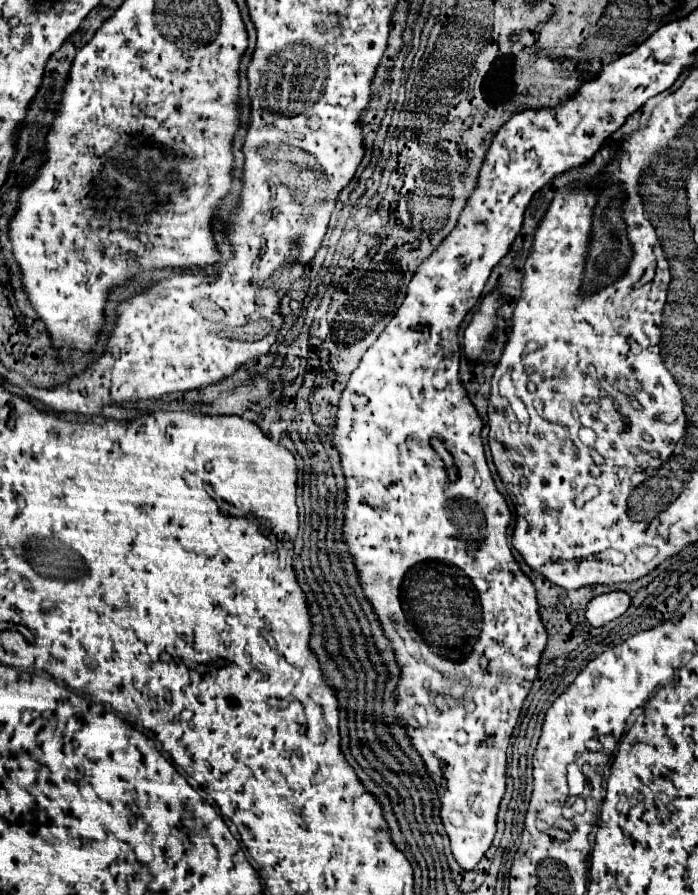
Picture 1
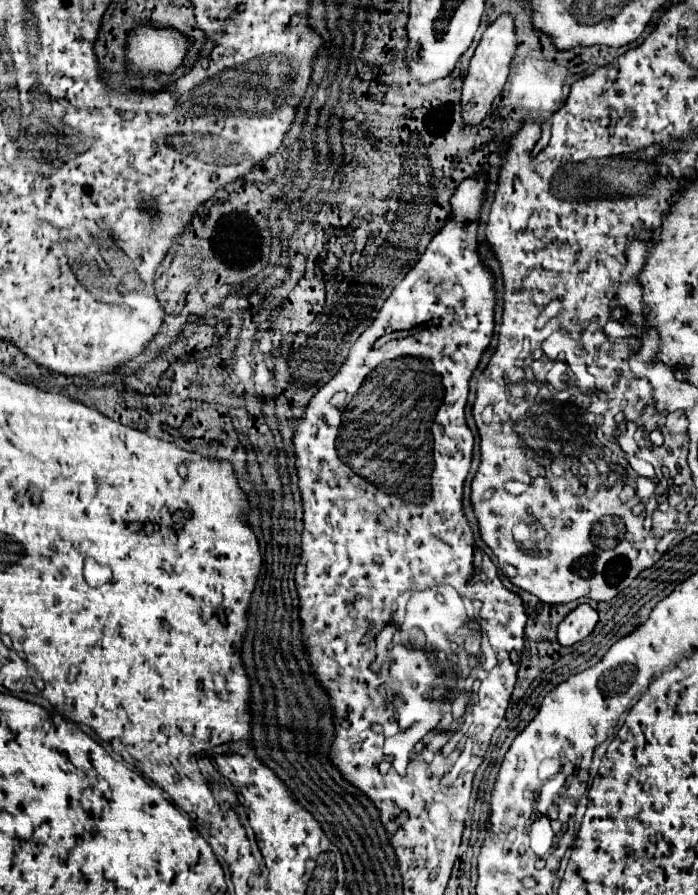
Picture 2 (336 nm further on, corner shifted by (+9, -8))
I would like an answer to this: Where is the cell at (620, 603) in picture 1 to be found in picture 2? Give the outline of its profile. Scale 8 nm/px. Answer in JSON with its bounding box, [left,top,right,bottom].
[558,604,598,646]

